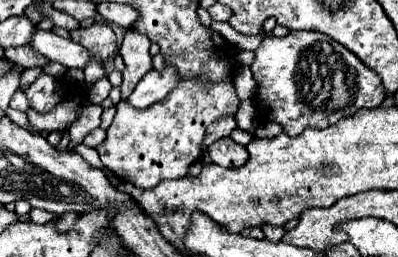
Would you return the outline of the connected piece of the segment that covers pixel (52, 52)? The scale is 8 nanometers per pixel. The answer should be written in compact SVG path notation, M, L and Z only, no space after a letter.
M36 30L30 44L32 44L34 50L44 54L50 62L58 62L58 64L62 64L66 68L84 68L92 60L104 66L104 62L100 62L100 58L92 58L92 54L82 50L80 44L76 44L76 42L72 42L68 38L64 40L64 38L56 36L54 32Z

